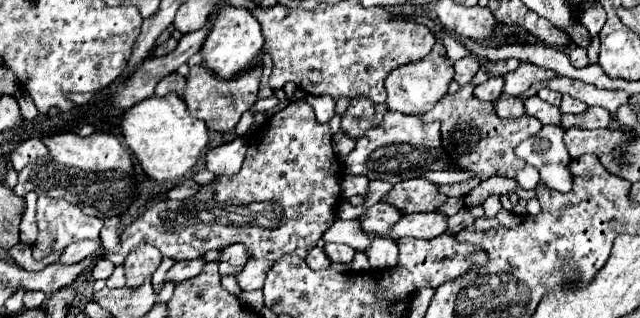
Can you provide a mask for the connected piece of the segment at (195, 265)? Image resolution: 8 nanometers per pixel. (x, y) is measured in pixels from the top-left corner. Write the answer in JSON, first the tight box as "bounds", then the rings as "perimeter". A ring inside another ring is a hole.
{"bounds":[162,257,204,285],"perimeter":[[[202,257],[192,259],[192,261],[176,261],[176,263],[172,265],[172,269],[166,273],[166,277],[164,277],[162,283],[164,283],[164,285],[166,285],[166,283],[178,285],[178,283],[190,279],[190,277],[196,277],[196,273],[200,273],[202,267],[204,267],[204,259],[202,259]]]}

